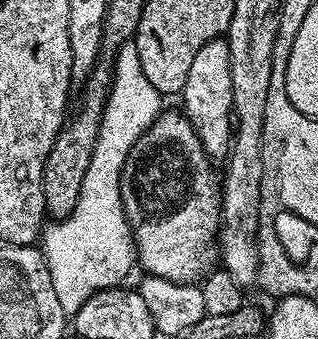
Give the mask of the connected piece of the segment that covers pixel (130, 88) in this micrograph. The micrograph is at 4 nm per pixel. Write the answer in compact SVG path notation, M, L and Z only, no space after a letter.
M128 41L119 47L112 64L110 95L103 110L93 161L81 185L81 197L73 205L73 213L64 219L46 224L41 235L41 250L53 277L57 301L61 301L64 316L73 317L93 293L118 287L137 263L135 238L125 217L121 199L121 175L133 145L162 112L163 96L149 82L141 66L137 47Z

